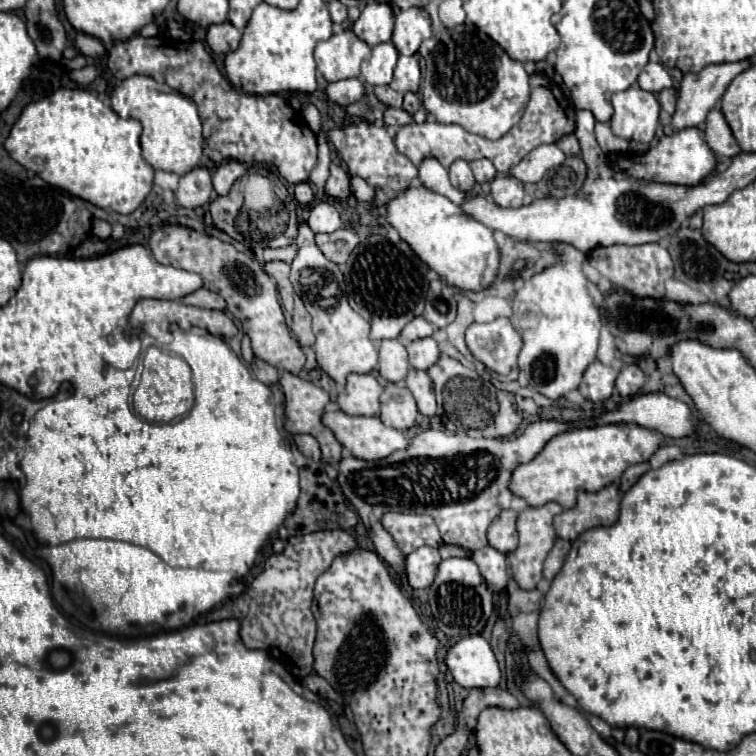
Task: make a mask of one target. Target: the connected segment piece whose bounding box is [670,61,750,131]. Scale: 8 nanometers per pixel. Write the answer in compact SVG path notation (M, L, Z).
M738 61L738 63L722 63L722 65L708 65L704 67L700 73L688 73L682 79L680 85L680 93L678 93L678 103L676 103L676 111L670 119L670 125L674 131L680 129L688 129L688 127L702 127L706 121L706 115L712 107L716 107L718 99L724 95L726 87L730 85L730 81L742 73L746 67L750 65L750 61Z

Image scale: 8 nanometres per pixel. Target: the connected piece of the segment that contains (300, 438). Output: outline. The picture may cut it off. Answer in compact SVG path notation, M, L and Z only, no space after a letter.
M296 435L294 443L304 457L320 461L320 447L318 447L318 441L312 435Z

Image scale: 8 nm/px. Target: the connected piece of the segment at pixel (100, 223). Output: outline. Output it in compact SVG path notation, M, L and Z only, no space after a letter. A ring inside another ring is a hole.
M94 219L92 221L92 233L100 239L108 239L112 235L112 225L104 219Z

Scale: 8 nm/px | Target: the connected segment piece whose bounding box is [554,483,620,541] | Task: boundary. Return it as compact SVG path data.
M612 483L596 493L582 491L578 495L578 503L572 509L556 515L554 529L560 539L574 541L582 531L602 525L612 525L618 519L620 491L618 485Z

